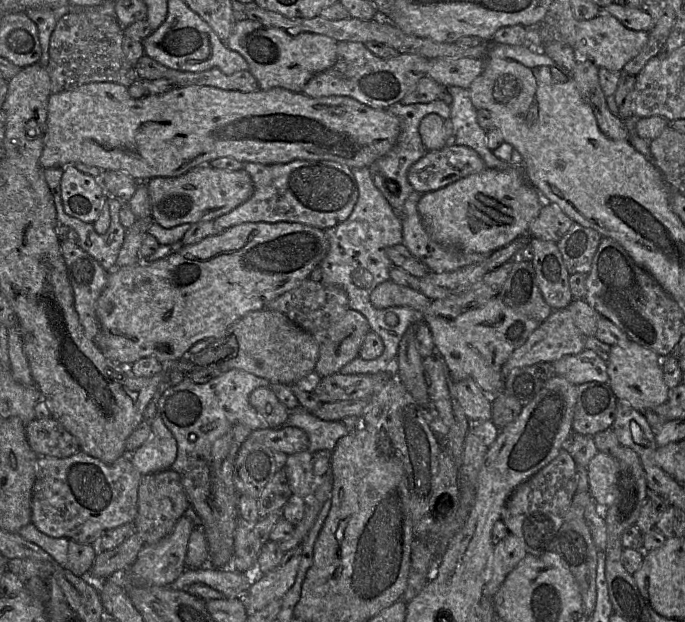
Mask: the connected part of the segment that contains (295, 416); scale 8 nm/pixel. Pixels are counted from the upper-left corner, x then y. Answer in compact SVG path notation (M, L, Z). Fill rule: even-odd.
M300 406L290 410L286 422L273 429L296 427L303 430L308 438L307 450L312 453L317 451L331 452L339 439L349 434L349 429L343 422L321 420Z

